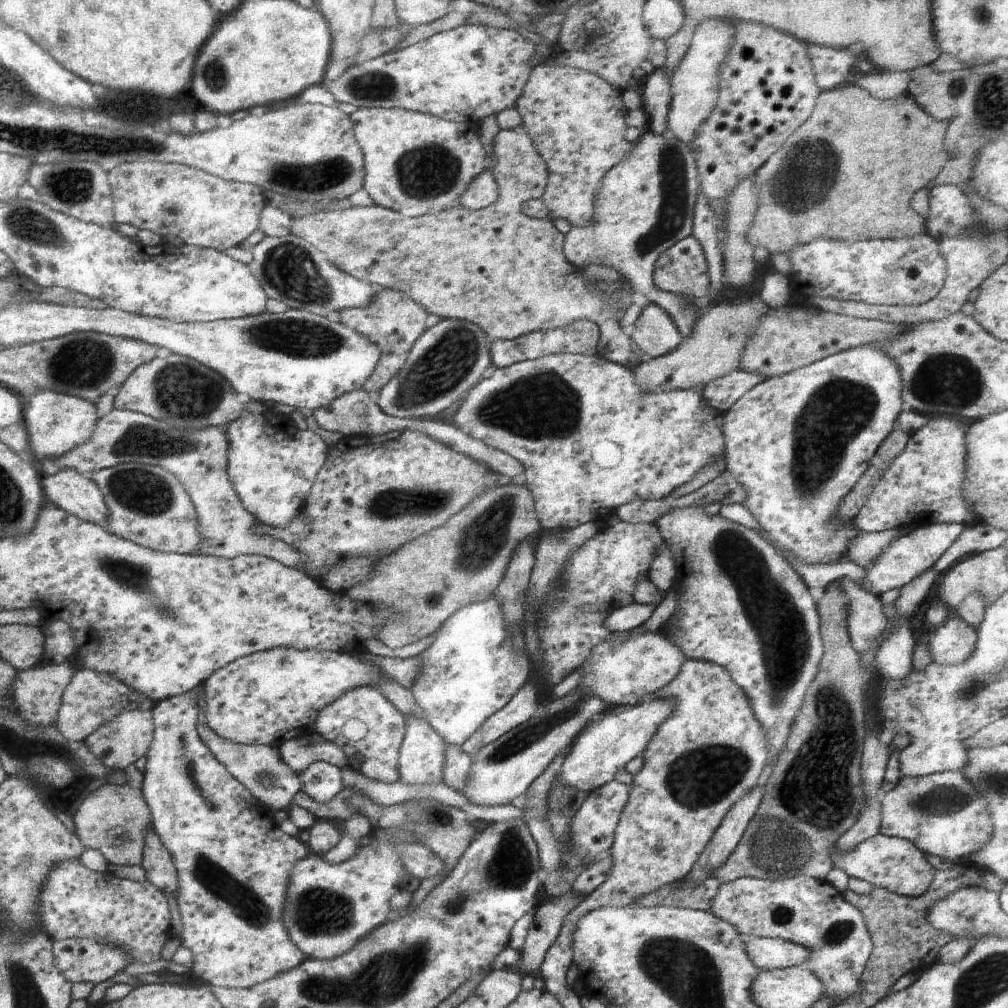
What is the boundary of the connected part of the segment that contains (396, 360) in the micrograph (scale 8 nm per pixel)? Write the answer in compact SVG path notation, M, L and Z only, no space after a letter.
M377 287L374 301L369 306L360 308L346 308L334 315L336 320L358 334L365 335L369 342L376 344L381 350L380 361L373 375L363 386L363 390L374 395L389 384L390 378L394 378L409 360L413 346L420 340L426 330L426 320L429 311L417 299L410 298L400 290L394 288Z

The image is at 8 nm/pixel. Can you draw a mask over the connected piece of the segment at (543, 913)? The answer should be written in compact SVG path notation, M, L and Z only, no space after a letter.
M571 889L568 894L560 898L552 898L549 902L538 905L534 912L533 927L526 936L526 942L520 950L521 956L516 966L530 972L531 975L538 974L548 948L556 942L562 930L564 918L582 900L584 898Z

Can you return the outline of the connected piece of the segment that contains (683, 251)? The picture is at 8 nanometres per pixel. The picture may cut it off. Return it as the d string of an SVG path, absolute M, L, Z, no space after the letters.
M693 235L658 256L653 284L662 291L707 300L710 277L706 258L700 242Z

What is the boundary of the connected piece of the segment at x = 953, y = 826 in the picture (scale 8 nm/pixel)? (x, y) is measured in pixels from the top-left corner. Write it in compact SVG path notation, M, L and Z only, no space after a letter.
M939 771L929 776L902 776L881 801L881 834L910 840L921 852L961 862L992 838L986 800L966 782L960 771Z

